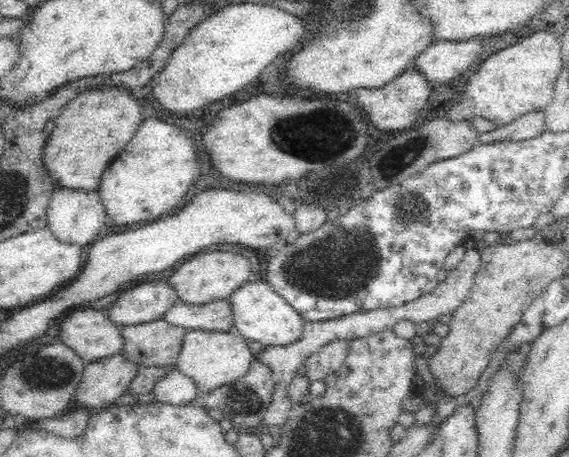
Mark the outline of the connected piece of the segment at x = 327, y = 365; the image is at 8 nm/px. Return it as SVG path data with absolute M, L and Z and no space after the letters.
M336 339L306 358L304 364L311 379L313 381L324 380L327 375L335 374L348 359L352 343L352 340Z

